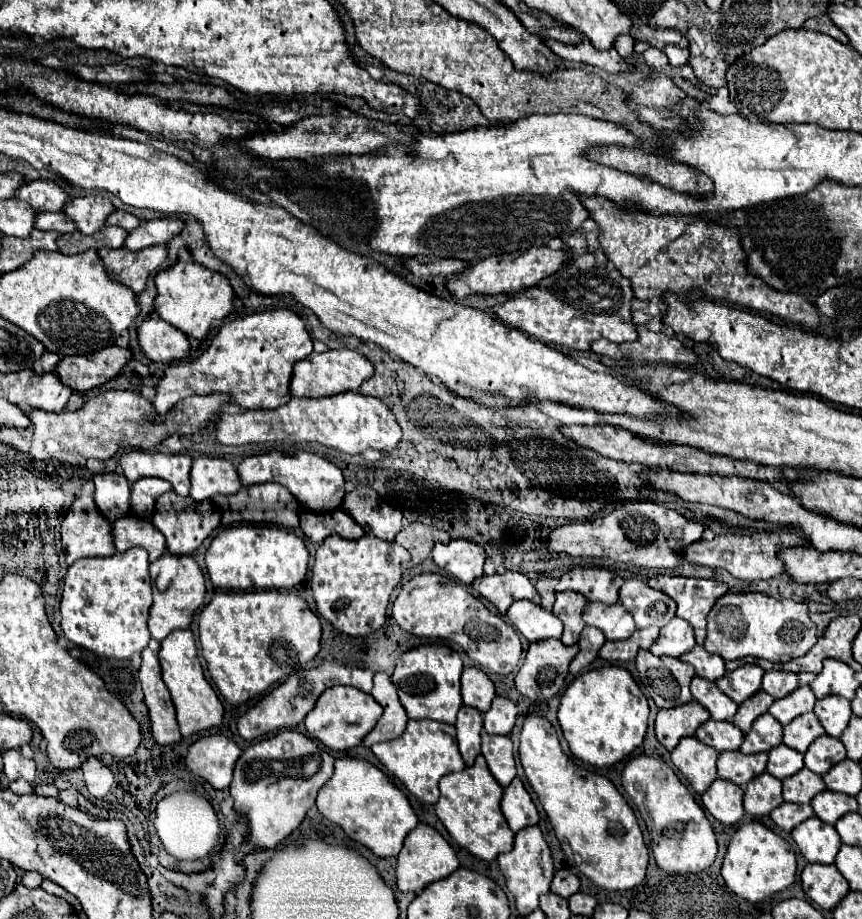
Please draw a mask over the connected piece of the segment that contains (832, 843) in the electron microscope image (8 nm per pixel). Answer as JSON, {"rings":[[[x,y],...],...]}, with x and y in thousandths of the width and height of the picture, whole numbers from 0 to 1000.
{"rings":[[[940,889],[921,900],[919,911],[940,939],[968,939],[968,933],[977,919],[972,904],[949,889]]]}

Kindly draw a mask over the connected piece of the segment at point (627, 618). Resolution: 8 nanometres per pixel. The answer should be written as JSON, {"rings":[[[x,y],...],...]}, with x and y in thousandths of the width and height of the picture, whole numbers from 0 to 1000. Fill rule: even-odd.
{"rings":[[[717,654],[712,658],[701,658],[701,656],[682,656],[677,661],[677,678],[687,680],[691,684],[698,684],[703,695],[717,697],[717,695],[729,695],[735,687],[735,674],[733,669],[724,663],[724,658]]]}

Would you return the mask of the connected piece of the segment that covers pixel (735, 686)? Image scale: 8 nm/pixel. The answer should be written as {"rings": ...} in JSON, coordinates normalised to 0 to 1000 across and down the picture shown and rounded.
{"rings":[[[861,724],[854,730],[842,732],[840,737],[835,737],[831,741],[831,745],[835,748],[838,754],[842,754],[849,763],[861,765],[865,763],[870,756],[882,752],[882,741],[884,741],[886,728],[879,724]]]}

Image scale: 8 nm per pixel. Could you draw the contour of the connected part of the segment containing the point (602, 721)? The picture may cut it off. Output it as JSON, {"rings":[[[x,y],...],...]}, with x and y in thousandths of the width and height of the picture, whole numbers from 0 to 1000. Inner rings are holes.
{"rings":[[[703,724],[680,730],[661,743],[650,761],[647,785],[666,824],[689,835],[705,835],[745,808],[752,785],[752,763],[731,730],[717,724]]]}

